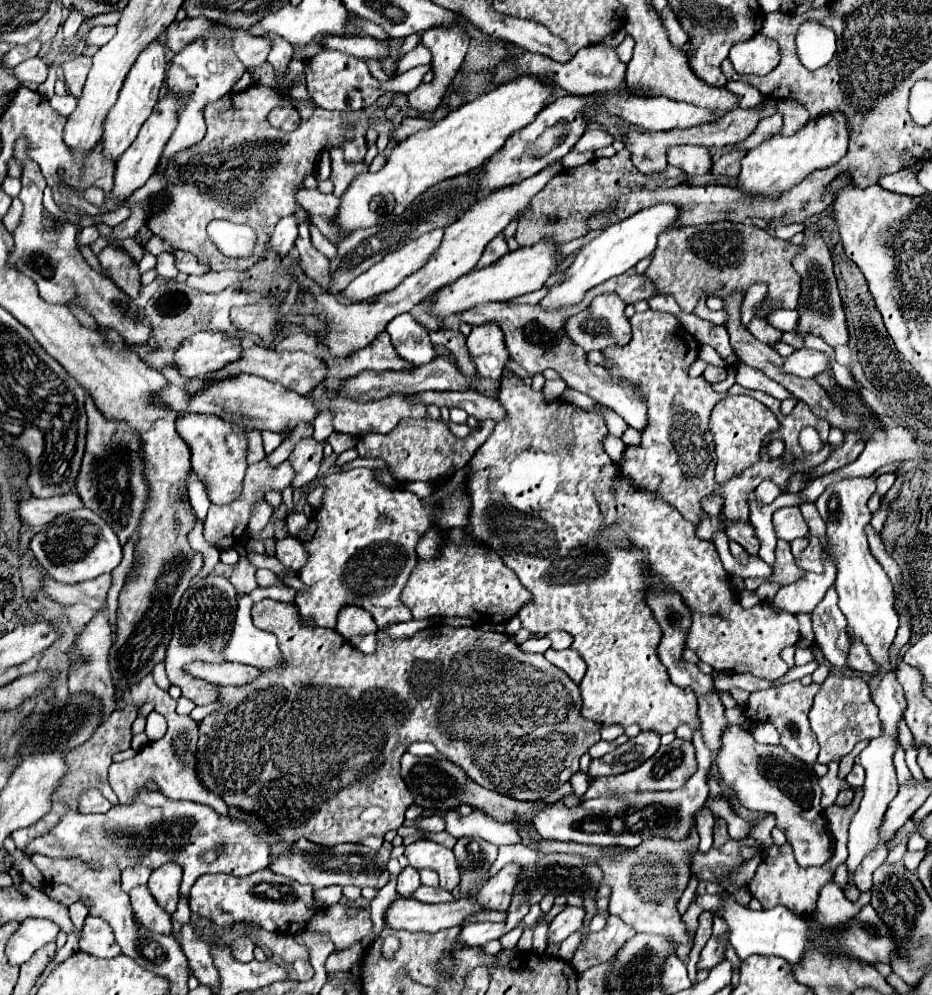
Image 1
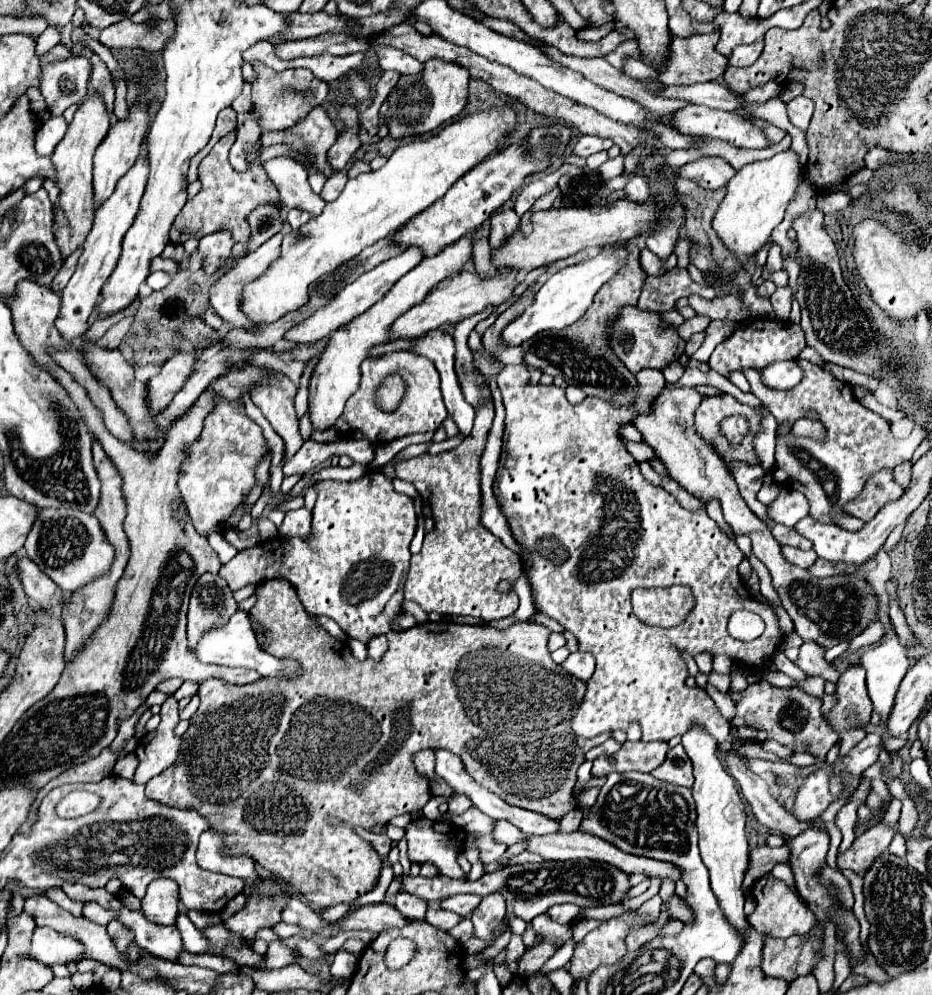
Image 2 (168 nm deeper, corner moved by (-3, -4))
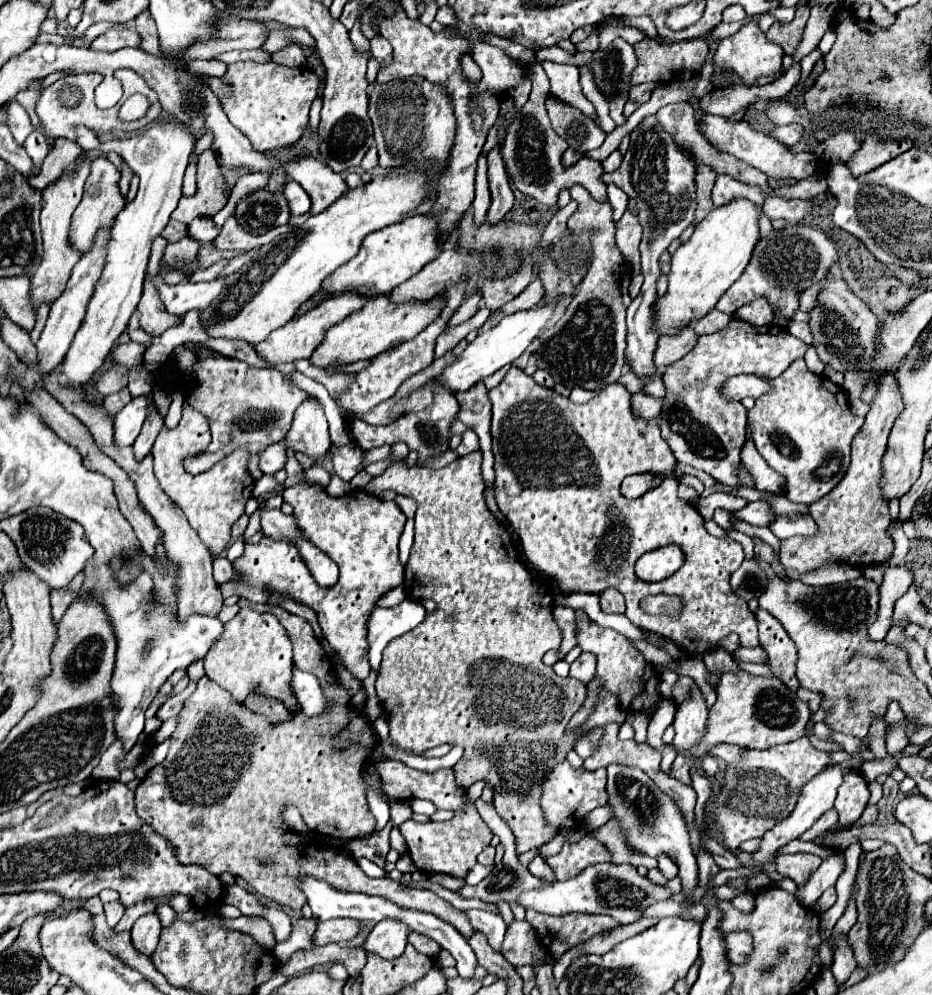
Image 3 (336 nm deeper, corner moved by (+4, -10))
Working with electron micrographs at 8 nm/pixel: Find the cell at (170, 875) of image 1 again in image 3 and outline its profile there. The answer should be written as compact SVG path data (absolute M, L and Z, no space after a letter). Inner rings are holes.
M149 913L145 917L139 917L131 929L131 941L135 945L135 949L143 955L151 955L157 947L159 941L159 933L161 933L161 923L159 917L155 913Z

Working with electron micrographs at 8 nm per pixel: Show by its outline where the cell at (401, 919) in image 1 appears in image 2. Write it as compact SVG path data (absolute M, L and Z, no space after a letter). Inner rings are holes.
M372 903L366 907L358 907L348 919L344 919L342 929L366 929L372 933L382 933L388 929L406 927L410 921L398 915L398 909L390 903Z

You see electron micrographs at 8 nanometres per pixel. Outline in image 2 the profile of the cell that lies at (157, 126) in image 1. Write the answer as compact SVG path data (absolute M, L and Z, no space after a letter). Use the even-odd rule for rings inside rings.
M138 157L134 161L134 167L130 167L130 171L118 181L114 195L110 195L110 199L106 199L106 203L102 203L102 207L96 209L96 221L84 241L84 253L78 259L78 267L62 291L62 307L60 307L60 315L56 319L58 331L68 341L84 335L88 329L88 317L98 303L100 289L106 283L106 279L110 277L110 273L114 271L116 261L120 257L122 239L138 213L140 199L144 195L144 187L146 187L146 179L148 179L148 171L150 171L150 165L146 163L146 157Z

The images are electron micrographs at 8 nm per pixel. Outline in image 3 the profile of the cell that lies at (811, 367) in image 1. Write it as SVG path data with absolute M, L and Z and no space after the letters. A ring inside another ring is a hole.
M737 375L737 377L729 377L723 385L723 397L727 401L741 401L743 397L761 397L763 393L767 393L771 389L771 385L761 379L759 375Z

